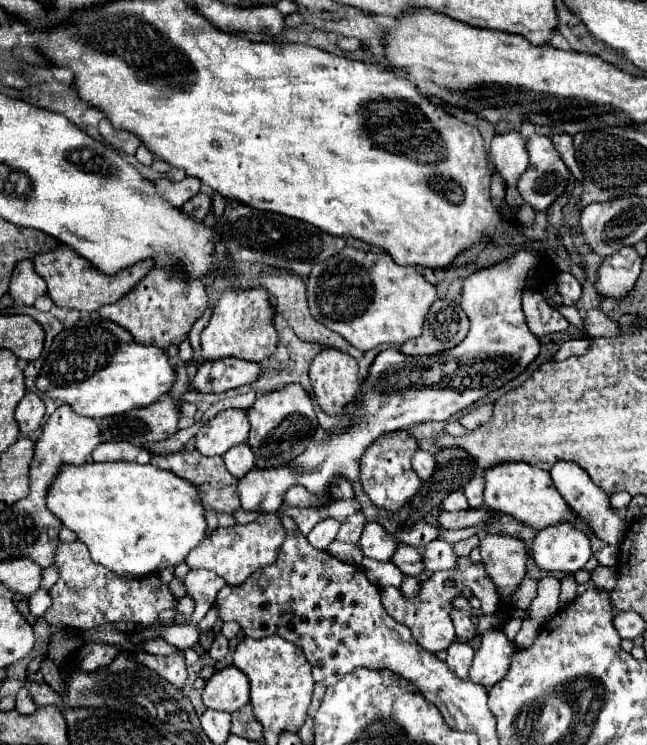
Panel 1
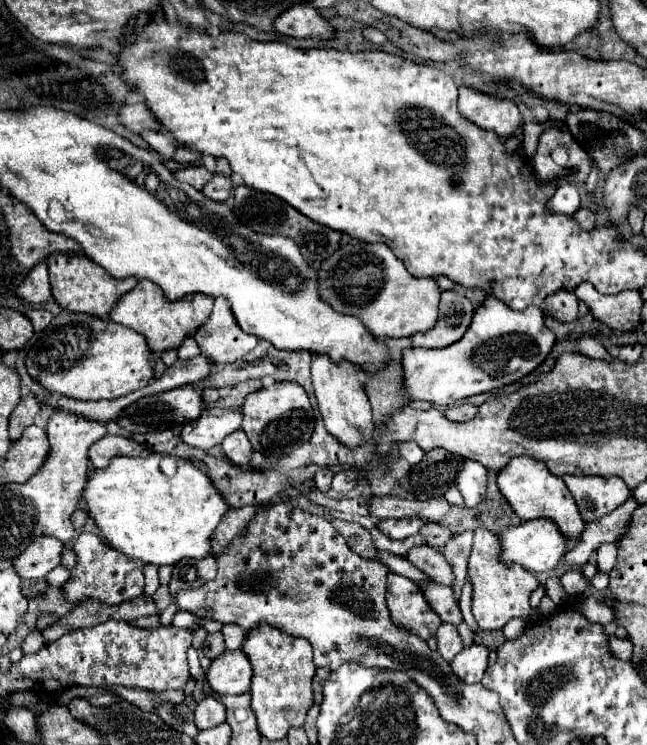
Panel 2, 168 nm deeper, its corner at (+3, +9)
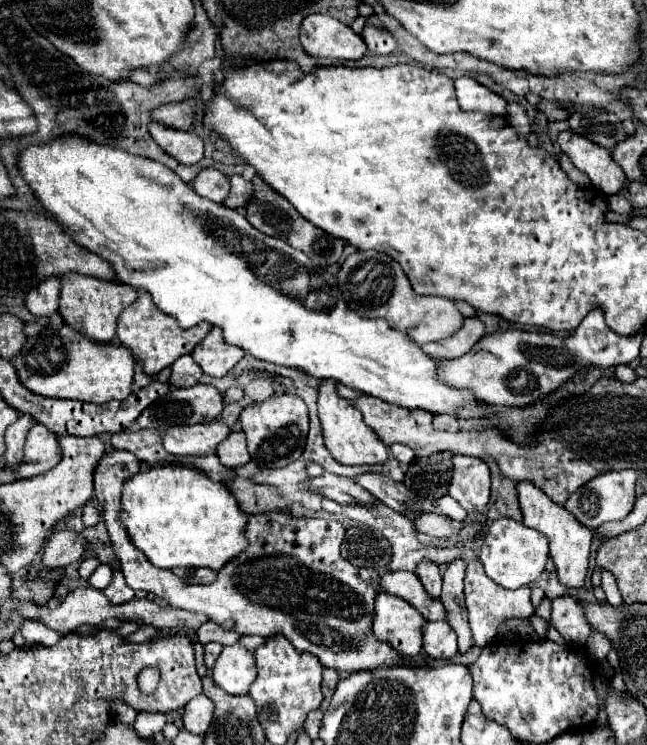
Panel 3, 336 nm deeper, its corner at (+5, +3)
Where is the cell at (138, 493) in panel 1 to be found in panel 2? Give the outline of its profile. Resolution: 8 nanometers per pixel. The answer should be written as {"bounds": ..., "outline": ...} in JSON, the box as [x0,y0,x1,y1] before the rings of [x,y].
{"bounds":[80,450,228,564],"outline":[[[146,450],[136,458],[116,456],[104,470],[92,470],[82,490],[80,502],[86,514],[100,528],[102,538],[116,552],[140,560],[144,564],[176,564],[184,558],[204,558],[210,554],[210,534],[216,530],[220,518],[226,514],[228,504],[224,502],[212,480],[198,470],[190,460],[182,460],[170,454],[156,454]]]}

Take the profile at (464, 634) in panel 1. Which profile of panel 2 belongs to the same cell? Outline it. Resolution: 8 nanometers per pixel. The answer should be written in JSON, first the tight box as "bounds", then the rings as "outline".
{"bounds":[420,584,462,626],"outline":[[[428,584],[428,586],[420,586],[424,590],[424,596],[428,598],[432,610],[442,618],[442,622],[450,622],[454,626],[462,624],[462,612],[458,606],[458,600],[452,594],[450,586],[442,586],[442,584]]]}

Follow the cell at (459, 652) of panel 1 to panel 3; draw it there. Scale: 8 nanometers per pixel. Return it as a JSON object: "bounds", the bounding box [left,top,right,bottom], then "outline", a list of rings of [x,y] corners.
{"bounds":[422,620,458,658],"outline":[[[438,620],[438,622],[424,622],[424,644],[422,652],[430,658],[452,658],[458,652],[456,646],[456,636],[450,630],[448,622]]]}

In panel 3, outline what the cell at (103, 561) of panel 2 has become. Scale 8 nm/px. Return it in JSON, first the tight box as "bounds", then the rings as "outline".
{"bounds":[102,570,134,604],"outline":[[[114,570],[114,578],[106,590],[102,590],[112,604],[126,604],[134,598],[134,590],[126,584],[120,570]]]}

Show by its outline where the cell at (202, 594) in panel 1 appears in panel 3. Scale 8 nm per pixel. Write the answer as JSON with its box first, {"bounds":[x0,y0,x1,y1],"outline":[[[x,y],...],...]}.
{"bounds":[174,568,218,584],"outline":[[[176,568],[174,572],[190,584],[212,584],[218,574],[210,568]]]}

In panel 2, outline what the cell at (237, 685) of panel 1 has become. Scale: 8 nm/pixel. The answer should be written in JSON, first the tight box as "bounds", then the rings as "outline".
{"bounds":[206,650,252,696],"outline":[[[224,650],[212,660],[206,680],[218,696],[238,696],[250,690],[252,666],[242,650]]]}

